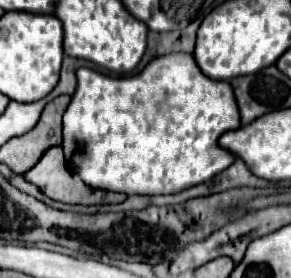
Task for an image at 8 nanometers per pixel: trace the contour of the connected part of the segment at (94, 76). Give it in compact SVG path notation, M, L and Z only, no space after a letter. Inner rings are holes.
M184 52L164 54L160 58L154 58L140 74L134 74L134 76L118 78L118 76L108 76L108 74L102 74L102 72L96 72L90 68L80 68L76 72L76 76L78 76L78 88L72 96L70 106L64 112L64 144L62 144L62 148L64 148L64 156L70 164L70 168L80 176L80 180L84 184L88 184L92 188L124 192L124 194L148 194L148 196L176 194L190 186L196 186L196 184L202 184L202 182L214 178L216 174L226 170L236 160L234 154L230 154L228 150L222 150L218 146L218 138L224 132L240 128L240 114L238 114L238 104L234 102L234 90L232 90L230 82L226 82L226 80L212 80L212 78L204 76L192 54L184 54Z

